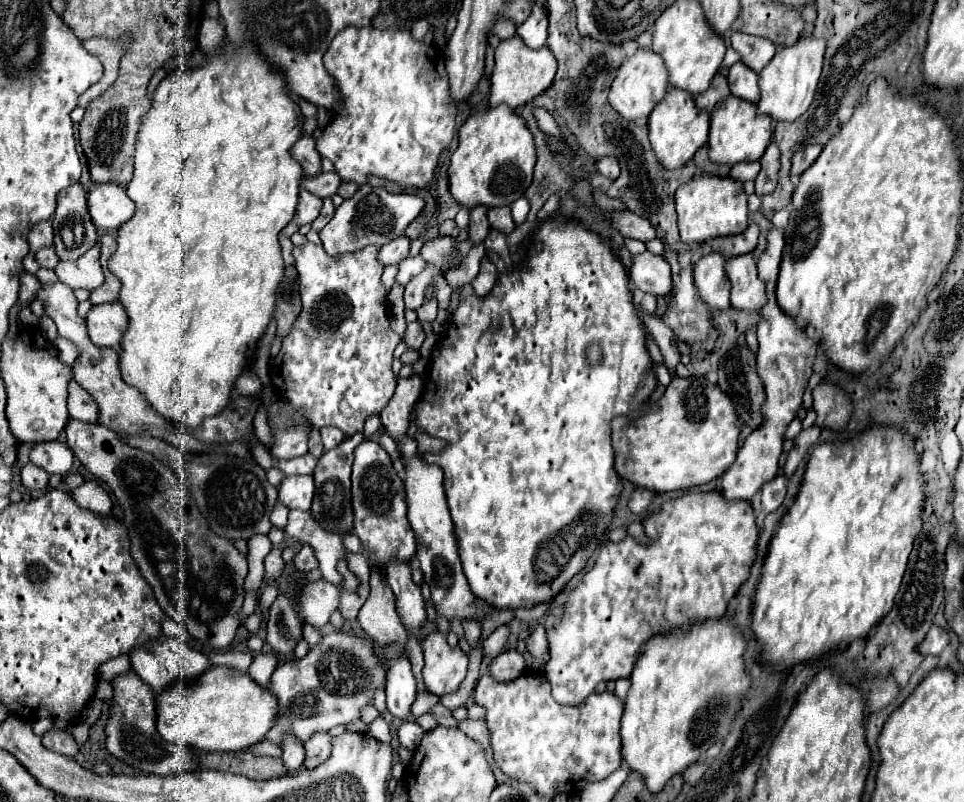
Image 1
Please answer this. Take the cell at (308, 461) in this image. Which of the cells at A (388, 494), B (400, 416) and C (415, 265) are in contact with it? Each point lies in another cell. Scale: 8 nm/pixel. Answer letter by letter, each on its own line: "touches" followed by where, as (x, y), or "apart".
A: apart
B: apart
C: apart

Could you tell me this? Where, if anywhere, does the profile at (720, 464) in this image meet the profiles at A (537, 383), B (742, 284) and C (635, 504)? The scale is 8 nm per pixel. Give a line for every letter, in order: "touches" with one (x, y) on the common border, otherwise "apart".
A: touches (611, 435)
B: apart
C: touches (646, 488)

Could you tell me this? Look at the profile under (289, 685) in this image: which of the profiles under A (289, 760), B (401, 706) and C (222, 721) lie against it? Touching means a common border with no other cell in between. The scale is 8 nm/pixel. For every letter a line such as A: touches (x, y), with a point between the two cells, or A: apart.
A: touches (293, 736)
B: touches (385, 672)
C: touches (276, 710)

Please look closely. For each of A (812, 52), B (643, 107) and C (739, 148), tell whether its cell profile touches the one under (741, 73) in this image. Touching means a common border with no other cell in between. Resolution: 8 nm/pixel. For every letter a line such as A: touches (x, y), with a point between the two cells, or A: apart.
A: touches (759, 88)
B: apart
C: touches (743, 98)

